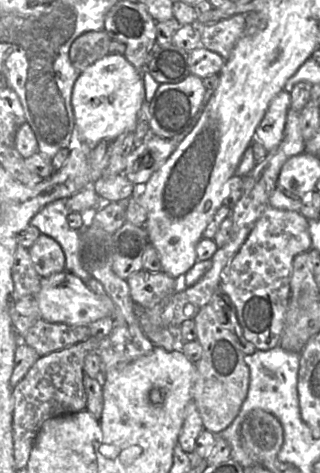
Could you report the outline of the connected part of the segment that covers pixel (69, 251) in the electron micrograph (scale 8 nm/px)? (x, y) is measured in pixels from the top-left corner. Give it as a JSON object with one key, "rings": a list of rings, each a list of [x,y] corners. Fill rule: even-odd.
{"rings":[[[57,200],[44,206],[30,221],[42,234],[56,240],[65,253],[65,270],[78,276],[87,284],[91,275],[81,262],[82,239],[78,230],[72,229],[67,222],[64,200]]]}

